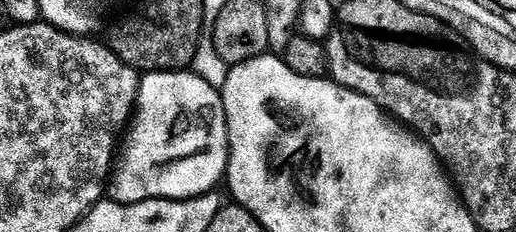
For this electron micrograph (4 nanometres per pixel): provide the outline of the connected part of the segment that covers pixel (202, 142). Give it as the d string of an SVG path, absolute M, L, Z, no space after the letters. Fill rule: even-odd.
M193 71L147 73L138 86L138 104L108 193L120 204L150 199L184 200L201 189L217 190L218 181L220 185L226 176L229 158L228 123L220 89Z

